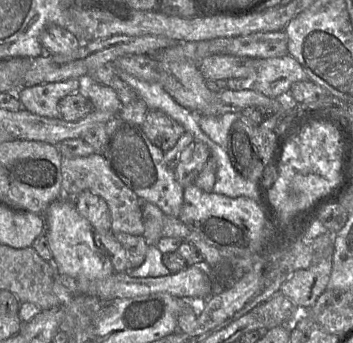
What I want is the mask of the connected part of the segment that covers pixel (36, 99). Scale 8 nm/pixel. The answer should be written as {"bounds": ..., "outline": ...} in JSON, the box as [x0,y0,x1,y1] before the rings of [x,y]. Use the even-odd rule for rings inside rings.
{"bounds":[16,77,86,118],"outline":[[[79,77],[24,87],[16,95],[27,111],[42,117],[58,118],[60,117],[59,101],[79,91],[85,81],[86,78]]]}

